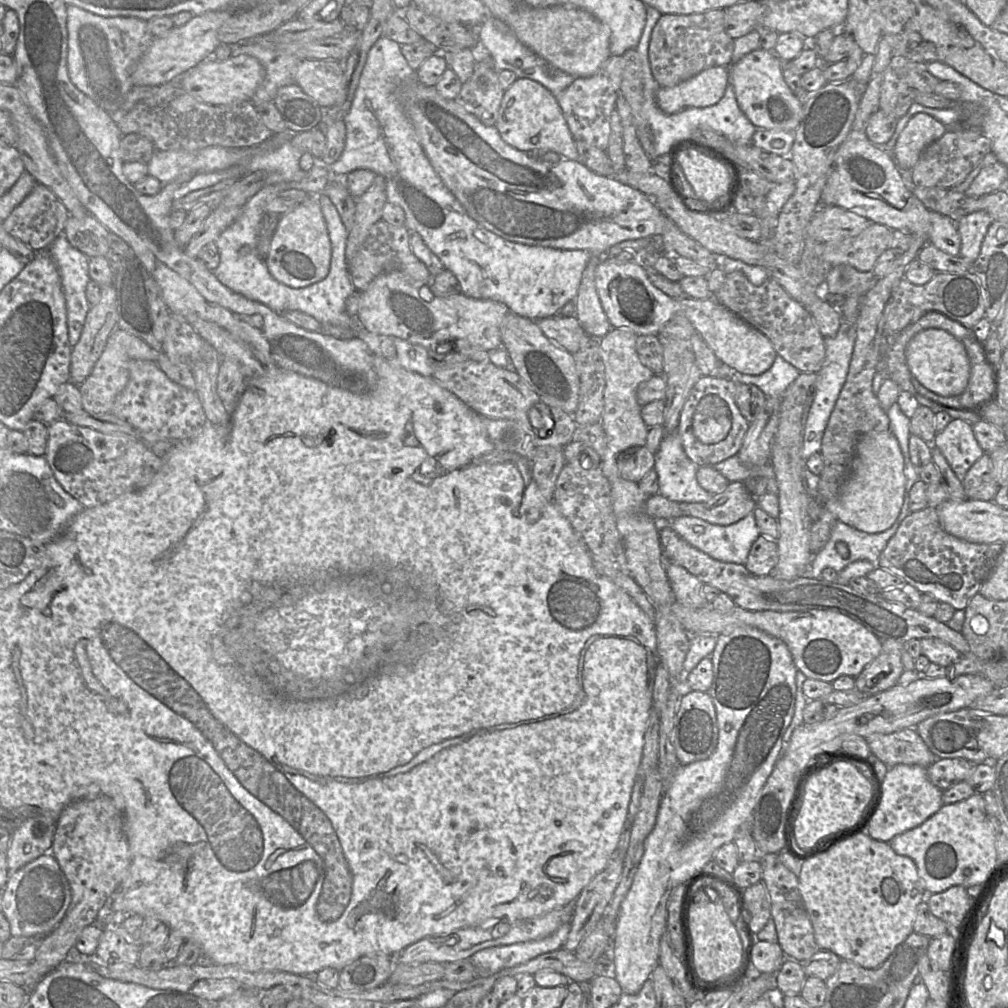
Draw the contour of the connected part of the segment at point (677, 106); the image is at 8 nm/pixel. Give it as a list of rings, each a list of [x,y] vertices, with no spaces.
[[[729,66],[710,67],[673,87],[660,87],[656,102],[666,114],[689,107],[712,106],[723,97],[729,82]]]

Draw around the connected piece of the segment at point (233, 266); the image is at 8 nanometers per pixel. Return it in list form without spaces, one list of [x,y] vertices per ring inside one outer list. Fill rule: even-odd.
[[[315,159],[315,165],[307,171],[306,176],[300,181],[264,185],[259,193],[251,197],[241,207],[241,212],[236,220],[216,239],[215,243],[219,250],[220,263],[216,269],[211,270],[215,277],[233,292],[241,294],[250,300],[260,302],[278,314],[286,310],[296,310],[314,317],[322,326],[334,325],[357,328],[359,326],[357,318],[350,316],[346,312],[346,300],[355,290],[346,260],[348,231],[335,205],[324,194],[324,190],[331,179],[330,165]],[[290,189],[299,189],[309,195],[318,196],[331,242],[329,273],[323,280],[302,288],[291,288],[275,280],[270,275],[265,260],[257,251],[258,237],[266,216],[265,205],[268,198]]]

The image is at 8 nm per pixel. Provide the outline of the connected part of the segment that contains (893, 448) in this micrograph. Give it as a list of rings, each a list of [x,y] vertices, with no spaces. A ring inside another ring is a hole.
[[[870,431],[858,441],[848,477],[842,484],[839,493],[829,500],[825,507],[836,520],[855,529],[867,533],[880,533],[889,529],[896,521],[903,505],[905,485],[904,457],[897,438],[891,431]]]

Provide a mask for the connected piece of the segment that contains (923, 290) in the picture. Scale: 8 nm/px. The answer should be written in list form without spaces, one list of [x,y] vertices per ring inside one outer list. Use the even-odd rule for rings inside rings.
[[[936,272],[926,284],[918,286],[902,278],[887,303],[884,311],[884,336],[894,335],[919,320],[927,312],[936,311],[972,329],[985,317],[983,290],[979,279],[972,272]]]

